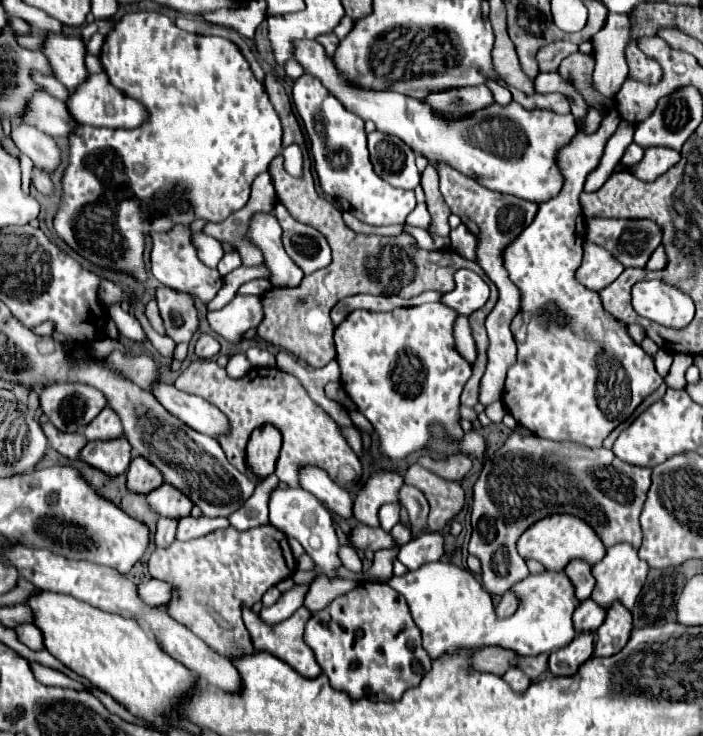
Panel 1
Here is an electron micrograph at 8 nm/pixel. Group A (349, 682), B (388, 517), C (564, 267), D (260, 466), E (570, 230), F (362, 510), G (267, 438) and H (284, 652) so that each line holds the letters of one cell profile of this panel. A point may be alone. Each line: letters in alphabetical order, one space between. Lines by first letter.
A
B
C E
D G
F
H

